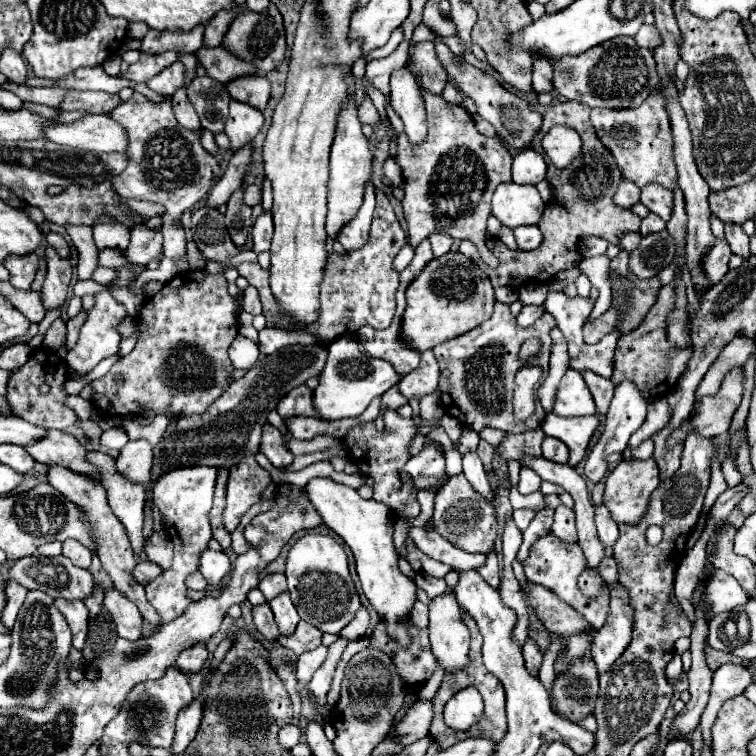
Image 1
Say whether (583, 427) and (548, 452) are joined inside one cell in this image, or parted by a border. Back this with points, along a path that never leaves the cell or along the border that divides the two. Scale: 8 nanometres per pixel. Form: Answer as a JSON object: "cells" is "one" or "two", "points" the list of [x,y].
{"cells":"two","points":[[546,436],[551,436],[552,438],[562,440],[562,442],[564,442],[564,444],[568,446],[568,463]]}

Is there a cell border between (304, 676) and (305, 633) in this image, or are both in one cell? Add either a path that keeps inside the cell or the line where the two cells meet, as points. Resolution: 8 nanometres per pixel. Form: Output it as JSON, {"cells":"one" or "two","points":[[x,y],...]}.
{"cells":"two","points":[[298,656],[300,656],[300,654],[303,654],[304,652],[312,651],[314,650],[314,648],[317,648],[321,645]]}

